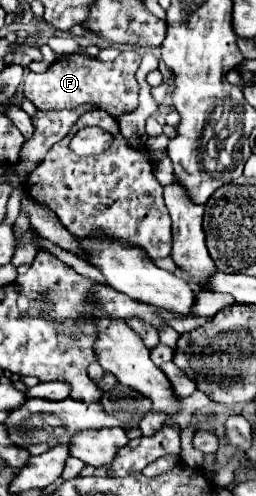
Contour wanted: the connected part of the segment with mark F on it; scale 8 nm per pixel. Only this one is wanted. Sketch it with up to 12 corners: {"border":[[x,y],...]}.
{"border":[[70,54],[30,72],[38,110],[96,104],[118,118],[138,106],[140,58]]}

